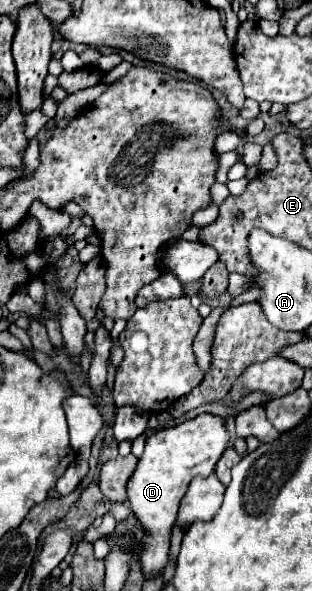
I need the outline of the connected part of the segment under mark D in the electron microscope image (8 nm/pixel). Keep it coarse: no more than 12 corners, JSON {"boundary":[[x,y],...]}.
{"boundary":[[224,419],[154,431],[128,481],[144,575],[168,563],[190,481],[214,471]]}

